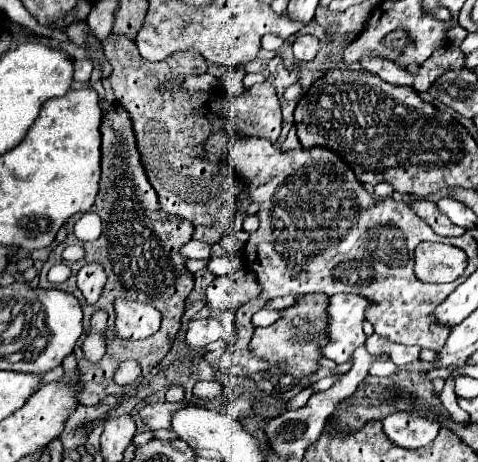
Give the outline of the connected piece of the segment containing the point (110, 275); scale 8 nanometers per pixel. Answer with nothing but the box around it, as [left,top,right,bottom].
[57,105,193,405]

